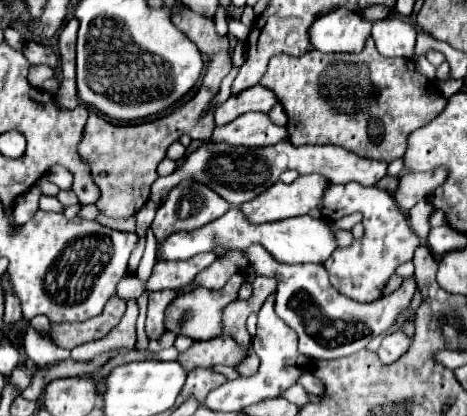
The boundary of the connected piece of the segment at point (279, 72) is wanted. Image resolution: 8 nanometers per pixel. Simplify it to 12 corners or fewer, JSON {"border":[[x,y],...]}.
{"border":[[273,56],[295,146],[387,164],[447,106],[413,60]]}

